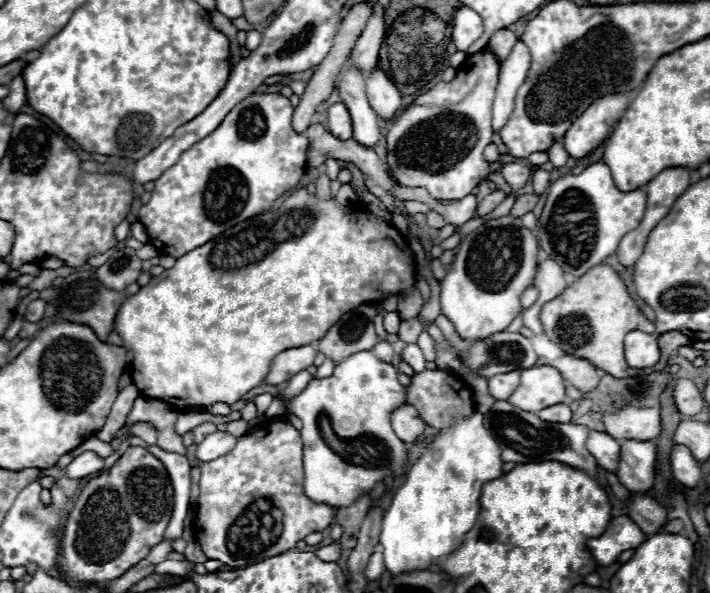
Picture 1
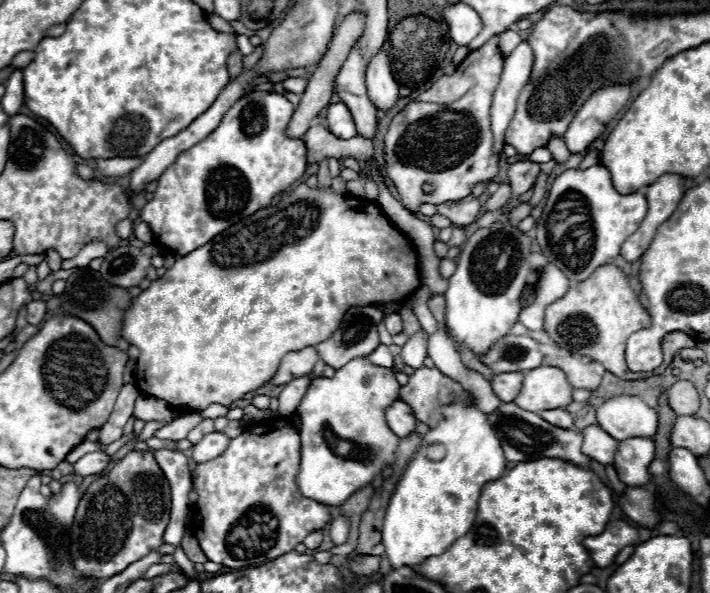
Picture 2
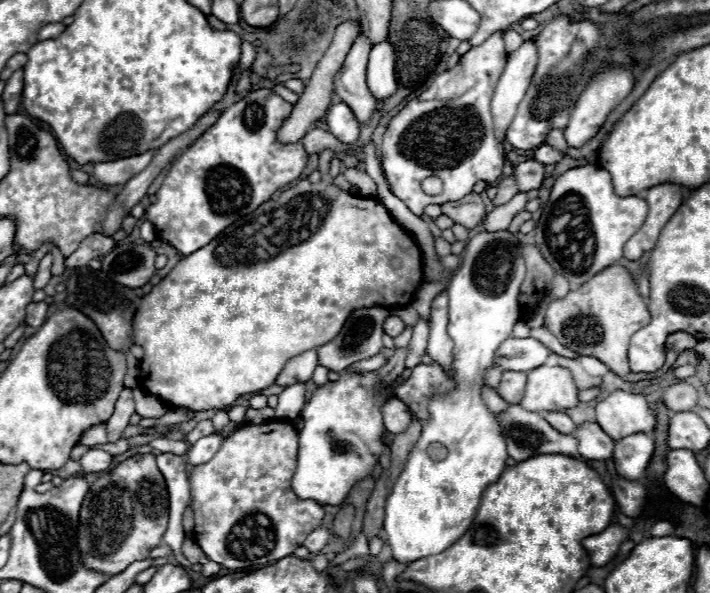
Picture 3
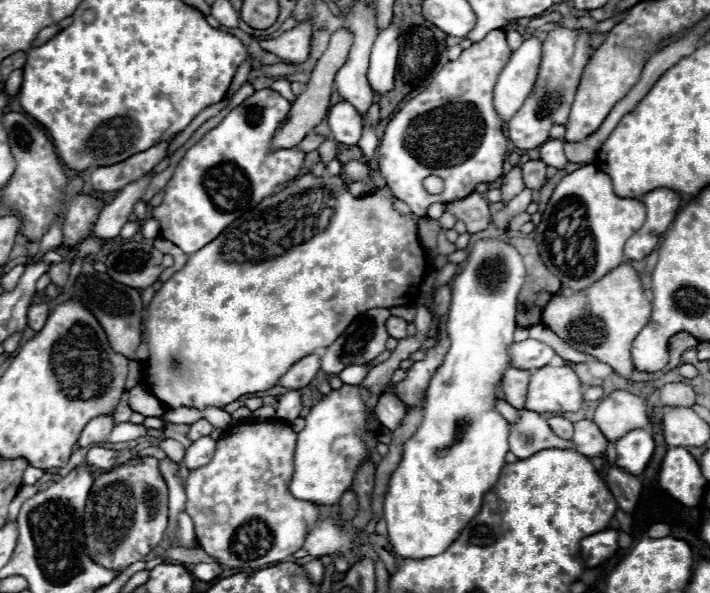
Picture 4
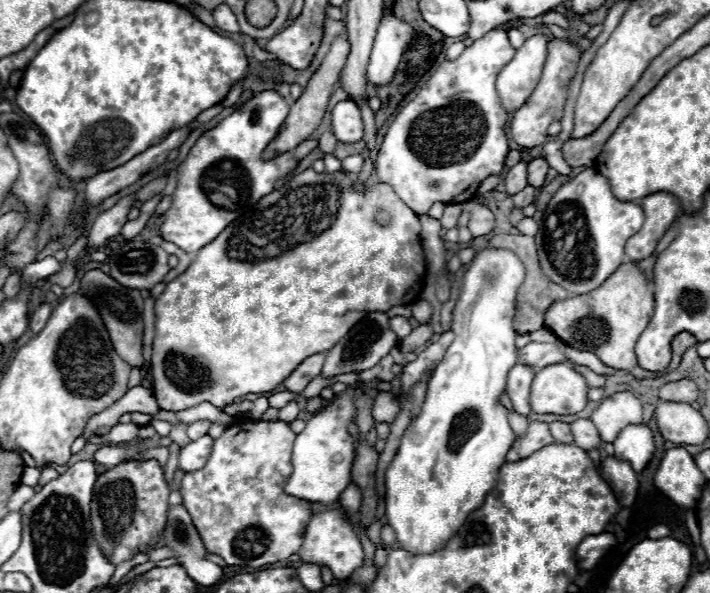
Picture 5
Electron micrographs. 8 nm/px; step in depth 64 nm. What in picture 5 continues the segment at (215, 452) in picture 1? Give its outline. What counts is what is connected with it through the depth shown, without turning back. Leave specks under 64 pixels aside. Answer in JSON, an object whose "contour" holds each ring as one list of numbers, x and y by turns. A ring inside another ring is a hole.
{"contour":[[206,434,194,442,190,442,188,446,180,448,180,456,178,456,178,468,184,472,194,472,200,466,206,464,210,450,212,450,212,438]]}

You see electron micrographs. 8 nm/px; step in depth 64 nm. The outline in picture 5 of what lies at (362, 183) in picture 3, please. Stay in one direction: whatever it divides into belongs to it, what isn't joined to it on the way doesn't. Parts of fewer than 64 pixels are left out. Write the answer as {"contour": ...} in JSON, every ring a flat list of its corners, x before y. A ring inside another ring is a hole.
{"contour":[[352,154,352,156,346,156,342,160,342,168,346,172,352,172,352,174,358,174,360,168,362,168,362,162,364,162,364,156,362,154]]}

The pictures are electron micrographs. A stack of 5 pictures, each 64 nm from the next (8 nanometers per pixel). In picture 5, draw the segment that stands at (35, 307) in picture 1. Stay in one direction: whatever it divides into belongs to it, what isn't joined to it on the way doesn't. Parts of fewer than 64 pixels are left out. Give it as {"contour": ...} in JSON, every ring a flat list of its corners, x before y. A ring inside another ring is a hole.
{"contour":[[40,304,40,306,30,314,30,330,38,334,38,332,46,326,50,314,52,314,52,306,50,306,50,304]]}

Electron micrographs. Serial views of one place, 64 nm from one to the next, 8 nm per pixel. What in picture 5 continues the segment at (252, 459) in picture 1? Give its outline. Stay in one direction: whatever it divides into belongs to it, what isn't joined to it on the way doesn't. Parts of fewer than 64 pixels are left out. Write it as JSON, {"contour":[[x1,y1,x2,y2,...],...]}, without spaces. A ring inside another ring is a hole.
{"contour":[[244,422,236,426,236,434,230,438,230,428,214,440,212,452,206,464,192,474,184,474,180,482,182,504,192,516,196,530,200,530,200,538,204,538,204,546,210,554,218,554,226,564,234,566,252,566,260,568,272,562,286,560,296,554,302,546,304,530,308,526,308,518,312,516,310,502,288,496,284,492,284,484,292,472,292,446,296,434,290,430,288,422]]}

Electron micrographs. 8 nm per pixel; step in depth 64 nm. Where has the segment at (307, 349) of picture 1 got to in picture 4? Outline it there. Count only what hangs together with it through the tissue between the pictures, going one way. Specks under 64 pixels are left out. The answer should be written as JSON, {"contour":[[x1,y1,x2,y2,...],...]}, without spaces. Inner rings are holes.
{"contour":[[308,354,300,362,296,362,296,366,292,366,292,370,288,370,288,374,284,374,284,378,280,378,278,384,288,390,302,390,310,384,310,380,318,374,318,370,320,370,320,356]]}

